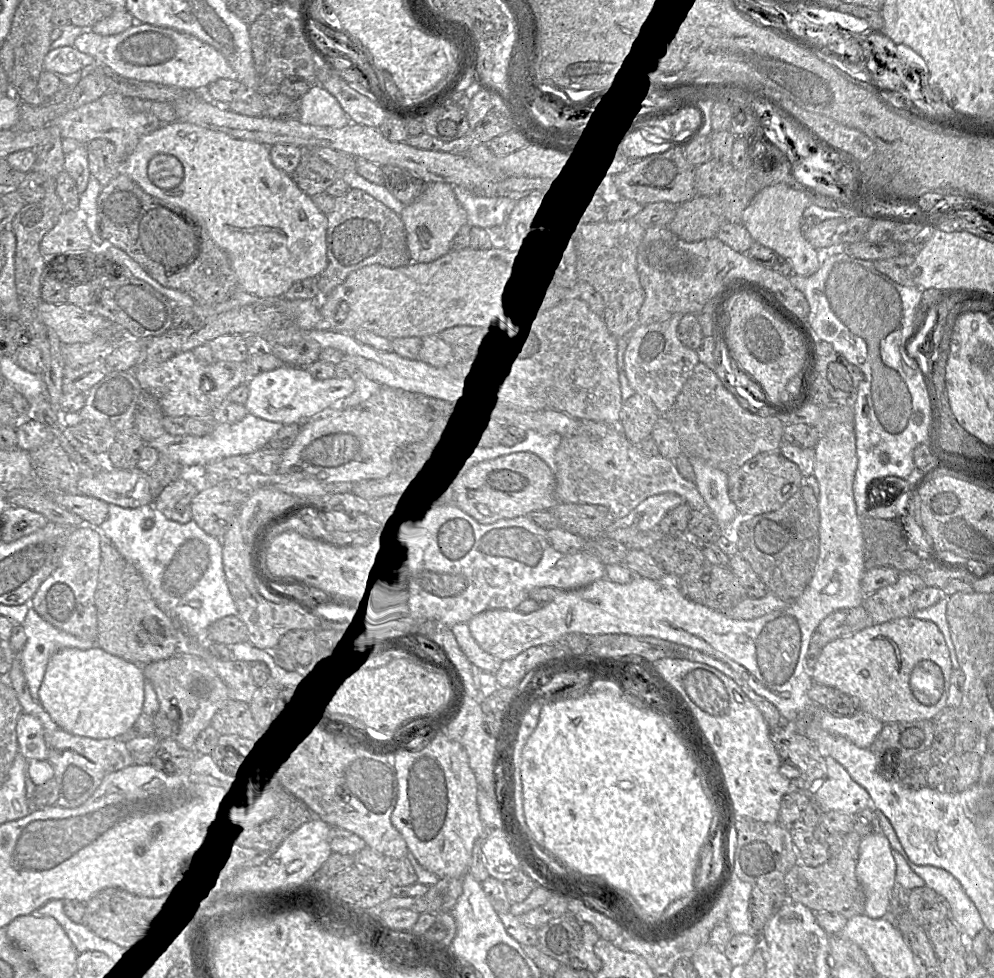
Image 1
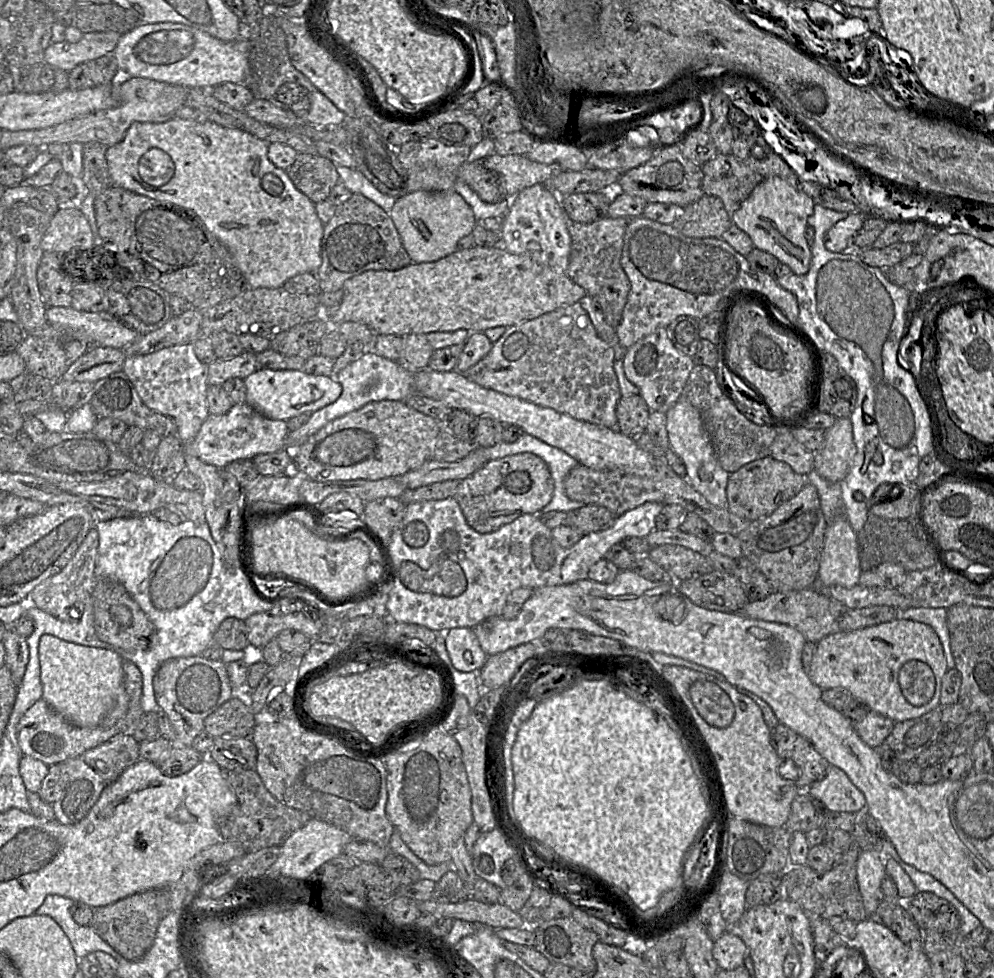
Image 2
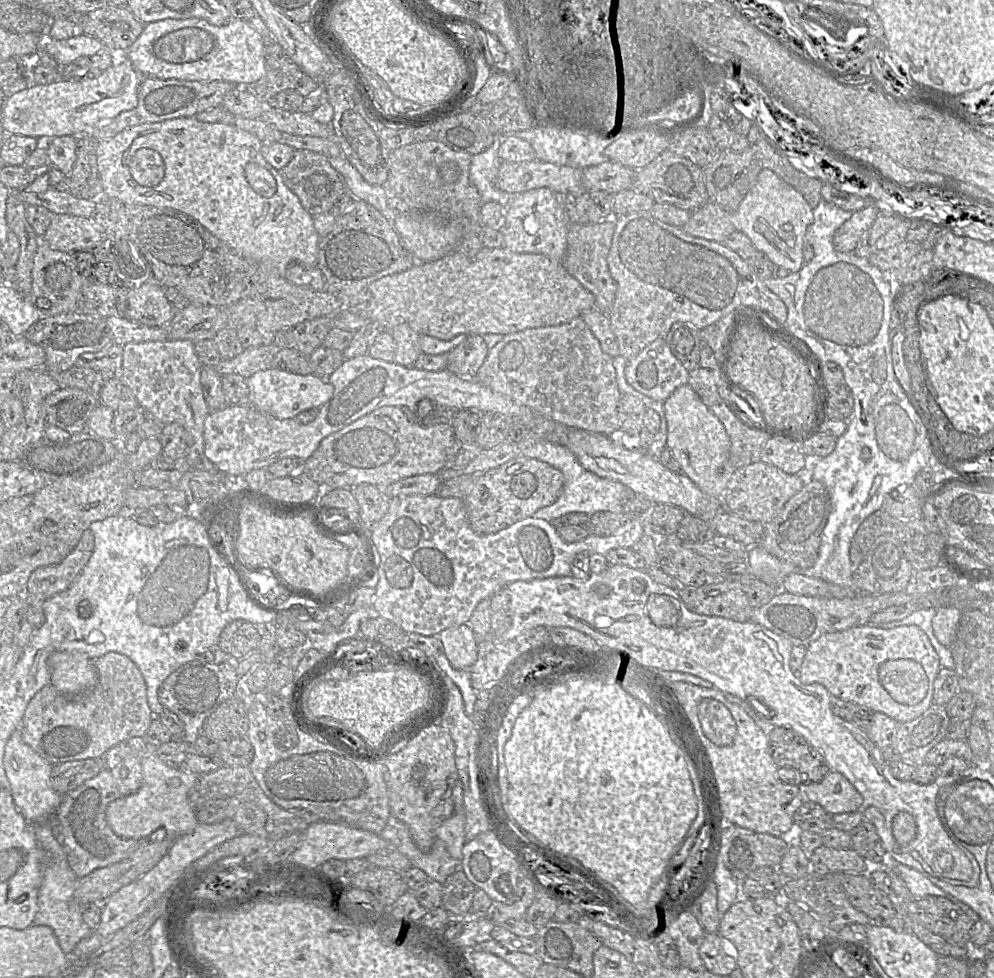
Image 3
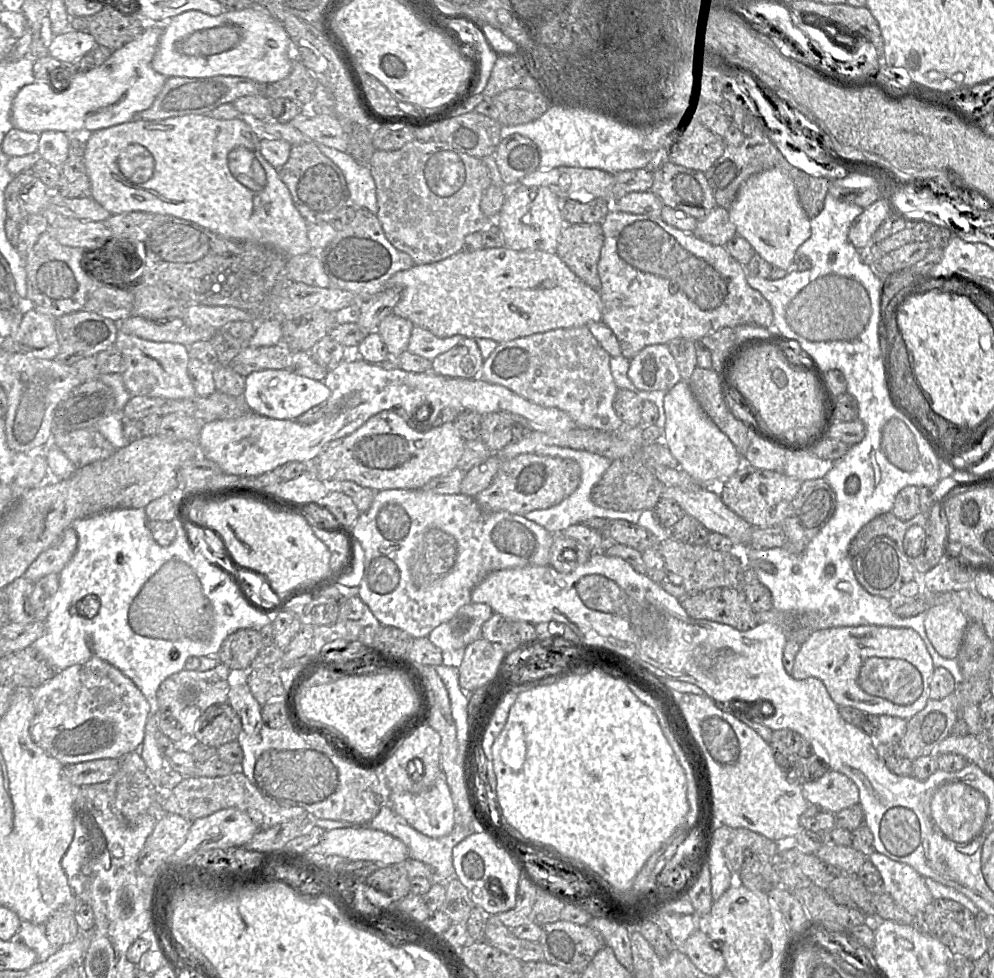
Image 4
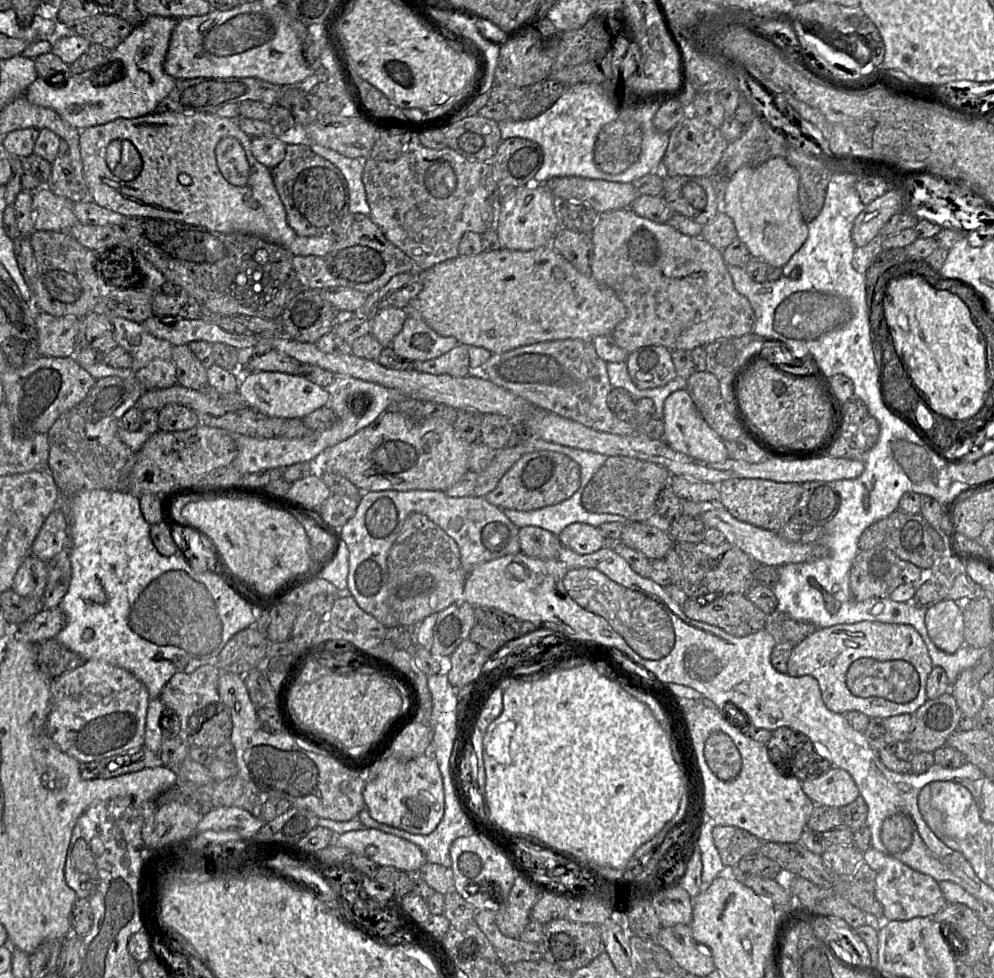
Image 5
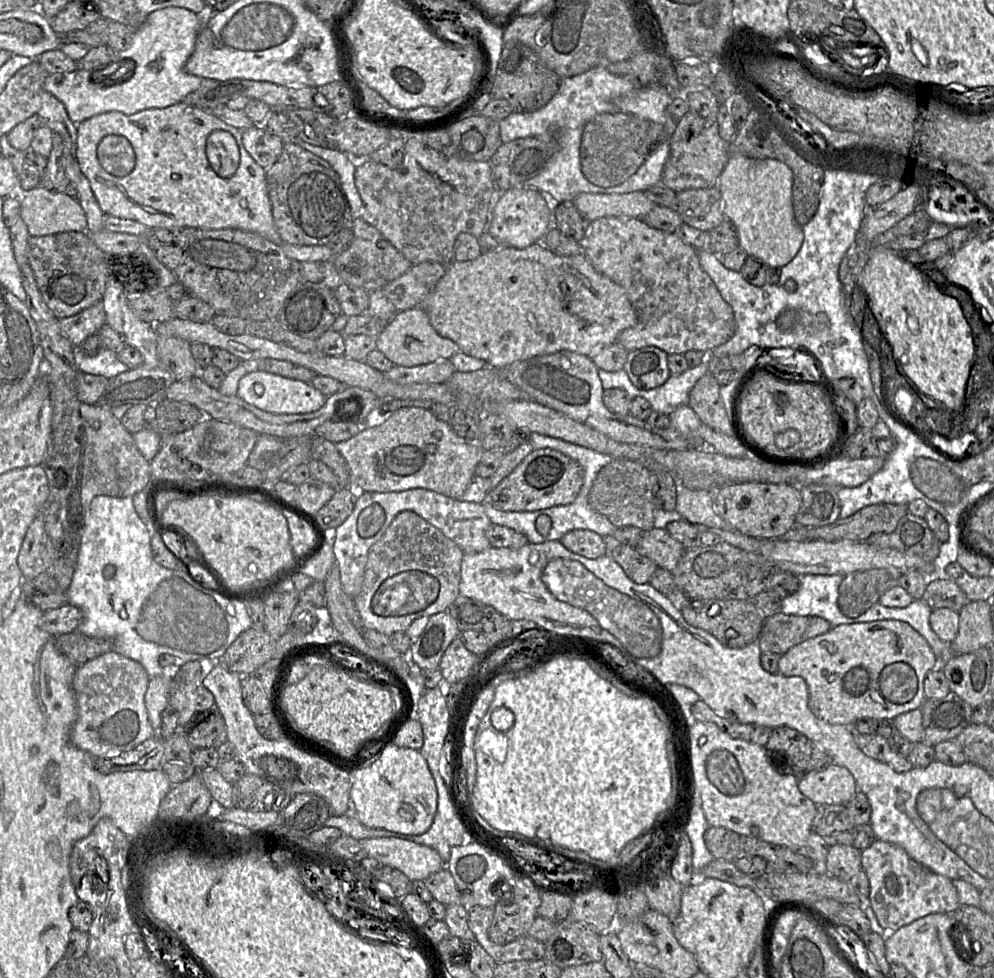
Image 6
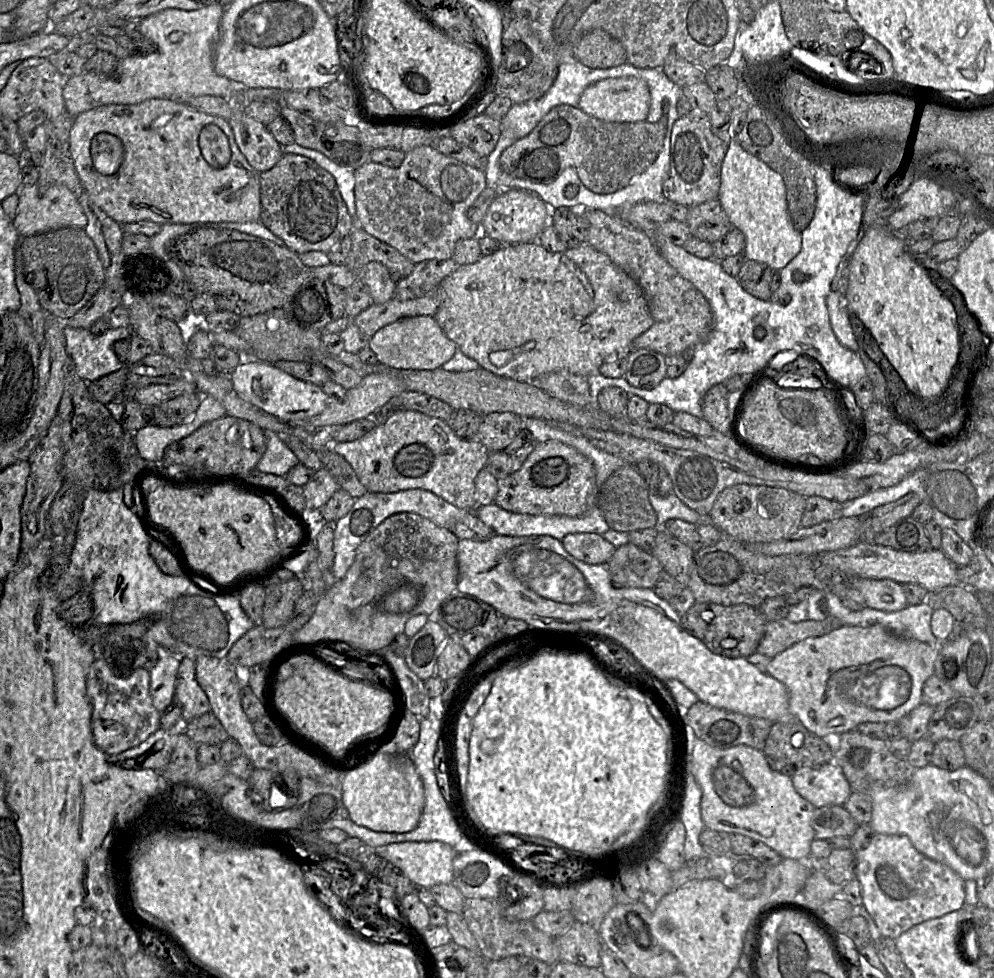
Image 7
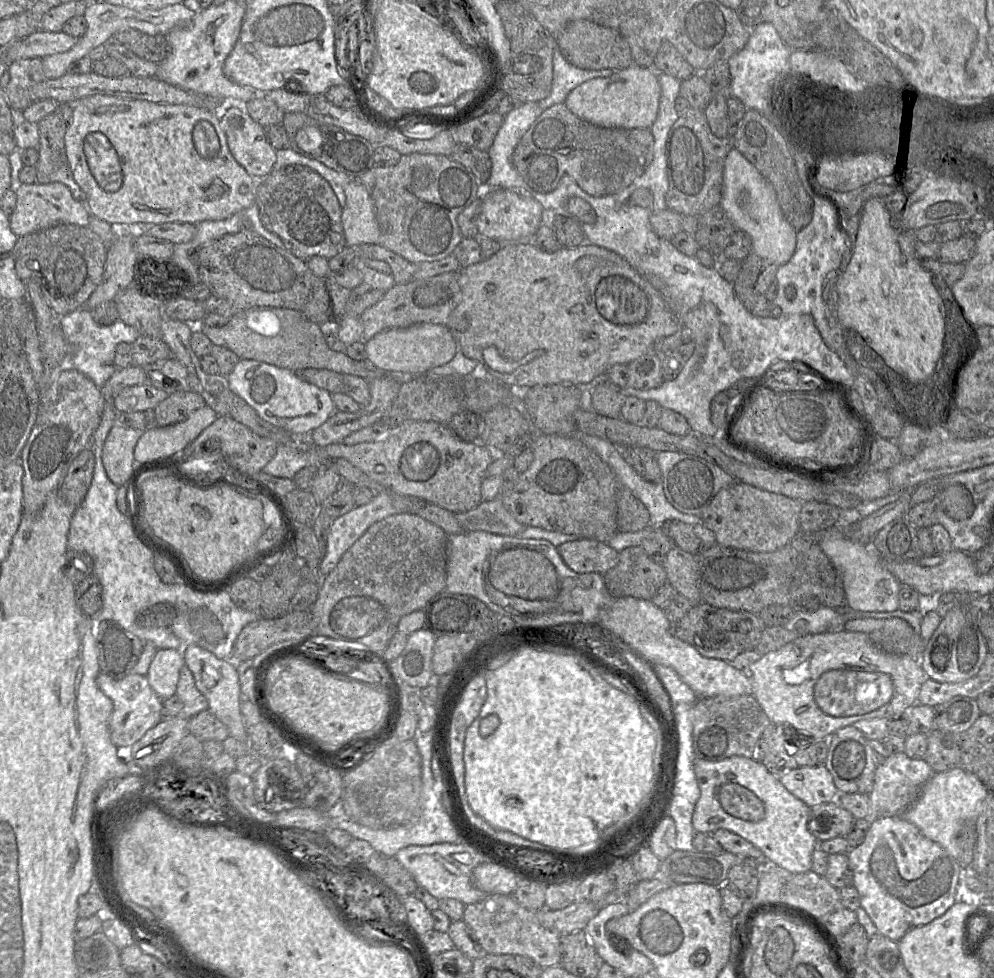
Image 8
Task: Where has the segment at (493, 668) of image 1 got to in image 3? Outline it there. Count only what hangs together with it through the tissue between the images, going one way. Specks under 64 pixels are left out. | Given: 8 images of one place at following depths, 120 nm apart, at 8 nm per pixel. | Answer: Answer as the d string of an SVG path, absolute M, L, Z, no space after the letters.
M468 623L452 626L438 634L439 649L452 666L469 670L478 657L478 638Z

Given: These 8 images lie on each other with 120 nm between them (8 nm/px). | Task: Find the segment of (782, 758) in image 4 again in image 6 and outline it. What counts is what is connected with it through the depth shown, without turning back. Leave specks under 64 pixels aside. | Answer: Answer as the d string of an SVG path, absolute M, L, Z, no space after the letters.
M788 726L773 728L765 748L771 765L785 775L804 776L833 763L824 749Z

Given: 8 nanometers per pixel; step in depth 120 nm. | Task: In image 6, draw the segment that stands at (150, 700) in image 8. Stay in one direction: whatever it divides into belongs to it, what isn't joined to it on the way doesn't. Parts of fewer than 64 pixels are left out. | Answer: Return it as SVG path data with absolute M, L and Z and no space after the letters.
M115 651L104 653L77 666L73 688L77 718L71 730L71 742L93 757L132 749L156 736L145 706L150 676L137 661Z

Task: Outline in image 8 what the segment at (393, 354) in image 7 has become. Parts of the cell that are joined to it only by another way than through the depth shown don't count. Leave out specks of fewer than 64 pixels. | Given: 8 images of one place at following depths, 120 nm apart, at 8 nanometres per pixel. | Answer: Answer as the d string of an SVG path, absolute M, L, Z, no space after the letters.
M421 323L407 328L387 329L374 335L365 344L367 362L383 371L424 375L432 368L450 362L457 351L457 343L445 325Z

